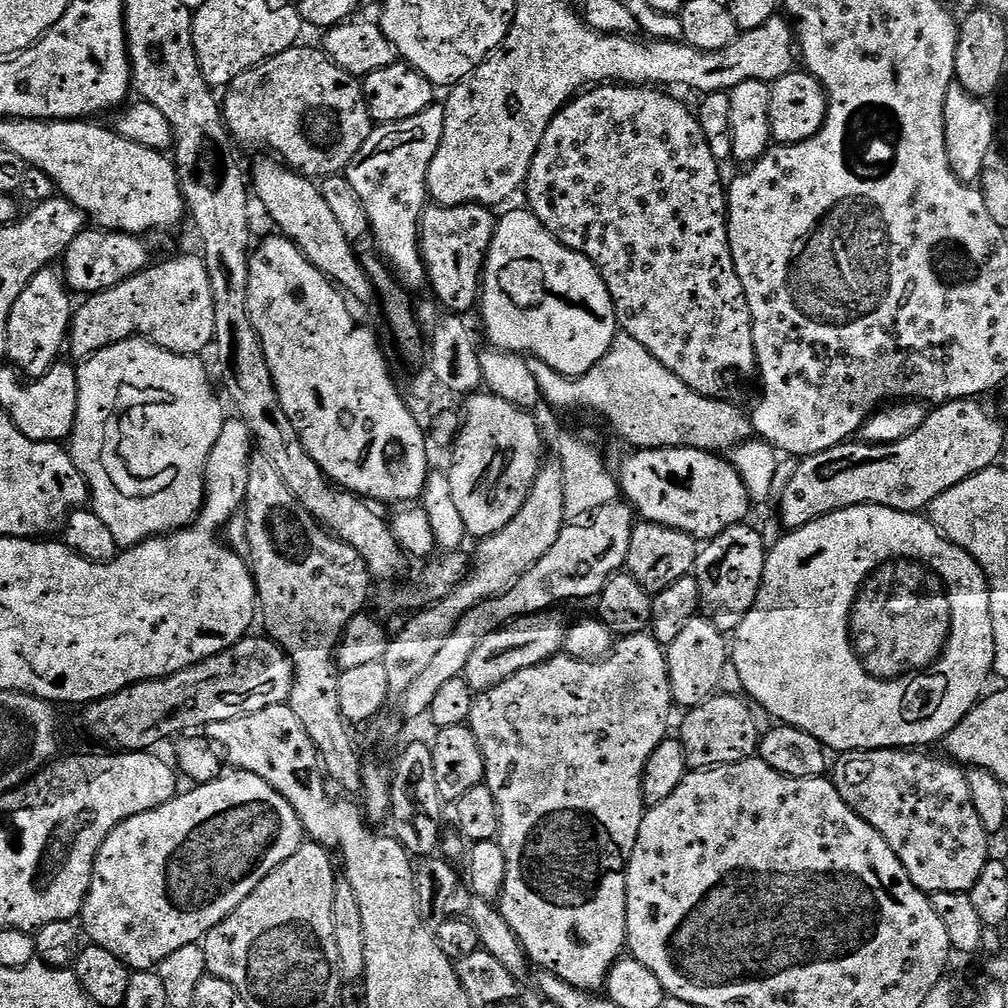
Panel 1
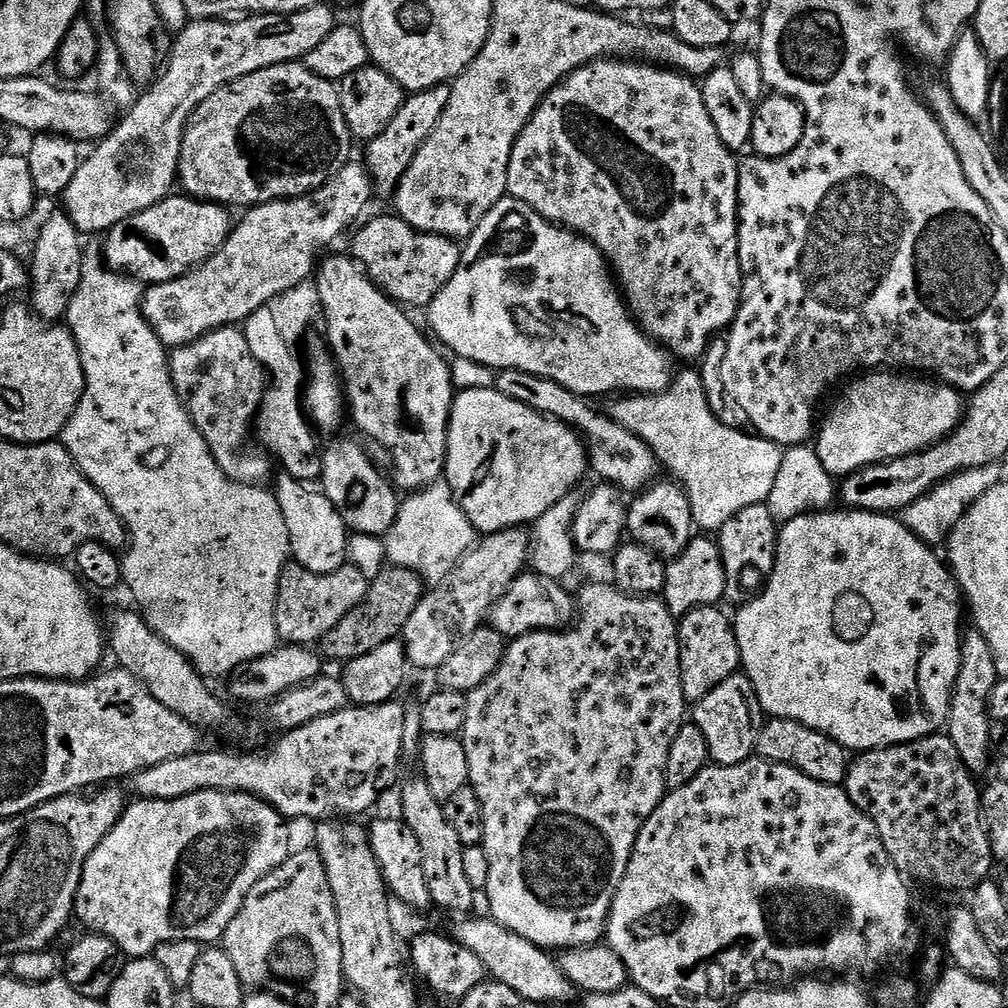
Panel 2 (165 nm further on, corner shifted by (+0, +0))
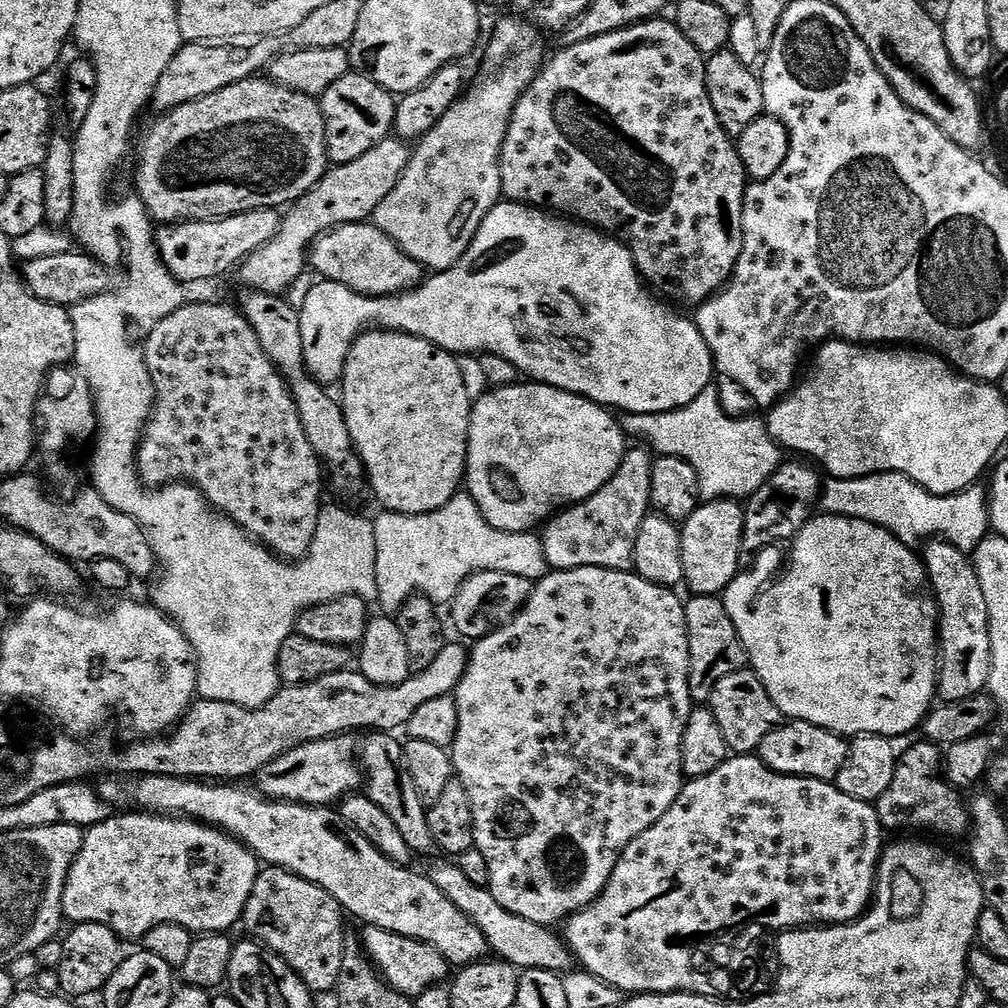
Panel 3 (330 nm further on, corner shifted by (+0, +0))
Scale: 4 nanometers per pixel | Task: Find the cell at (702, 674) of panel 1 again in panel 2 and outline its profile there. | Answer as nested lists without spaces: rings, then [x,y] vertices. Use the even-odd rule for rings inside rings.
[[[719,607],[690,610],[679,621],[680,669],[682,670],[682,694],[689,705],[695,706],[714,686],[722,686],[726,678],[741,671],[738,638],[730,616],[719,612]]]

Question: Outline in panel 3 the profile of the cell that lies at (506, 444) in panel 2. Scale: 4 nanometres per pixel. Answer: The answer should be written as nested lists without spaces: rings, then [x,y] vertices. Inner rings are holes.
[[[517,382],[508,385],[507,388],[488,390],[472,405],[472,421],[468,431],[468,466],[466,469],[466,492],[474,498],[474,502],[480,507],[480,513],[494,526],[503,532],[519,534],[532,532],[537,526],[543,525],[557,510],[571,508],[574,504],[581,504],[586,498],[590,498],[614,474],[619,470],[620,463],[624,460],[626,451],[626,433],[619,419],[615,420],[613,413],[602,404],[596,404],[593,400],[587,400],[585,396],[579,396],[573,392],[567,392],[561,388],[555,388],[549,384],[537,384],[535,382]]]

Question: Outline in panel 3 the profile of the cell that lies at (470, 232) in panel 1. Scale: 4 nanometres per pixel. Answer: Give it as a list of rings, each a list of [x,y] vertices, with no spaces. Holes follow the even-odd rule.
[[[372,222],[343,224],[324,232],[317,240],[313,240],[307,253],[307,263],[317,272],[320,280],[338,282],[360,296],[398,296],[401,292],[419,286],[425,279],[426,270],[421,264],[414,262],[405,252],[387,236],[382,229]]]

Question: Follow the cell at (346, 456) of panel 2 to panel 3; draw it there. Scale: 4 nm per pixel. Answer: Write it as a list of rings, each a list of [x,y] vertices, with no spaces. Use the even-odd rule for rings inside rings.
[[[251,290],[243,293],[245,296],[238,303],[238,310],[250,322],[262,350],[270,358],[272,365],[277,368],[283,376],[288,387],[292,390],[292,397],[298,406],[298,414],[302,418],[302,430],[306,430],[306,438],[310,438],[310,446],[314,446],[316,457],[326,465],[326,480],[340,496],[356,496],[366,488],[366,473],[360,455],[356,453],[356,447],[352,444],[350,430],[344,421],[344,409],[341,401],[331,396],[329,389],[313,378],[304,365],[304,351],[302,350],[302,326],[300,325],[300,313],[295,307],[292,308],[284,301],[285,297],[270,292],[253,292]]]

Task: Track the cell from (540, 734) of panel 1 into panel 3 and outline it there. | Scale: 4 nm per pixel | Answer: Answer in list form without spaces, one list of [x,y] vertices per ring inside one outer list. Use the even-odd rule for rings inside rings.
[[[594,566],[575,568],[565,572],[552,570],[541,580],[535,581],[532,591],[528,594],[528,599],[521,604],[520,611],[507,624],[497,628],[495,632],[491,632],[488,636],[483,636],[471,645],[468,665],[454,693],[456,709],[458,710],[458,734],[450,746],[450,755],[455,779],[460,780],[462,786],[466,786],[470,798],[470,806],[474,814],[474,834],[476,835],[474,848],[480,851],[482,857],[486,860],[486,866],[489,870],[487,887],[494,894],[494,898],[498,898],[498,906],[510,910],[510,914],[518,914],[518,918],[530,918],[530,922],[538,922],[545,926],[556,926],[556,923],[559,925],[561,922],[567,921],[568,917],[573,916],[575,912],[582,911],[587,904],[594,903],[600,897],[603,888],[608,885],[610,874],[619,862],[620,855],[623,854],[626,845],[634,842],[634,838],[638,838],[638,834],[642,834],[650,826],[654,826],[654,822],[658,822],[658,818],[662,818],[662,814],[666,814],[666,810],[670,810],[670,806],[674,806],[681,788],[684,787],[686,777],[682,766],[682,738],[686,730],[686,722],[690,718],[694,707],[694,701],[690,694],[690,682],[688,681],[688,675],[690,674],[690,642],[688,641],[688,627],[686,626],[686,614],[684,613],[685,601],[683,599],[679,600],[675,596],[676,594],[671,588],[663,588],[654,582],[643,580],[636,575],[635,571],[619,572],[618,570],[595,568]]]

